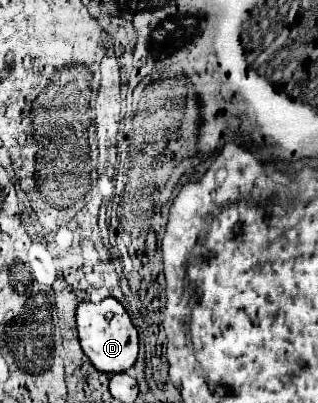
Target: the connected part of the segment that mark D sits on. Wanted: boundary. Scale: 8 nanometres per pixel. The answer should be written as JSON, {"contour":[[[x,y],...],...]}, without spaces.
{"contour":[[[107,297],[97,305],[91,301],[81,303],[77,307],[77,331],[85,355],[99,371],[113,375],[113,373],[125,373],[127,369],[133,367],[139,351],[137,329],[133,327],[125,307],[115,297]]]}

